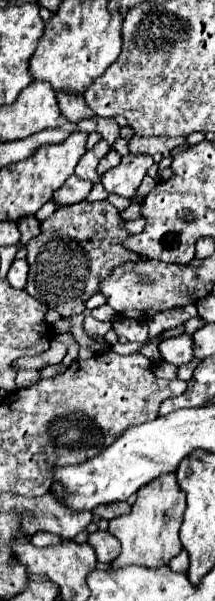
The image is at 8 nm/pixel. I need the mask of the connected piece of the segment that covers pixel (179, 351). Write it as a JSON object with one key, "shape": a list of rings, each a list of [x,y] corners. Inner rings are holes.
{"shape":[[[189,334],[163,340],[159,344],[159,352],[161,352],[161,358],[173,366],[187,364],[189,360],[193,360],[193,340]]]}

